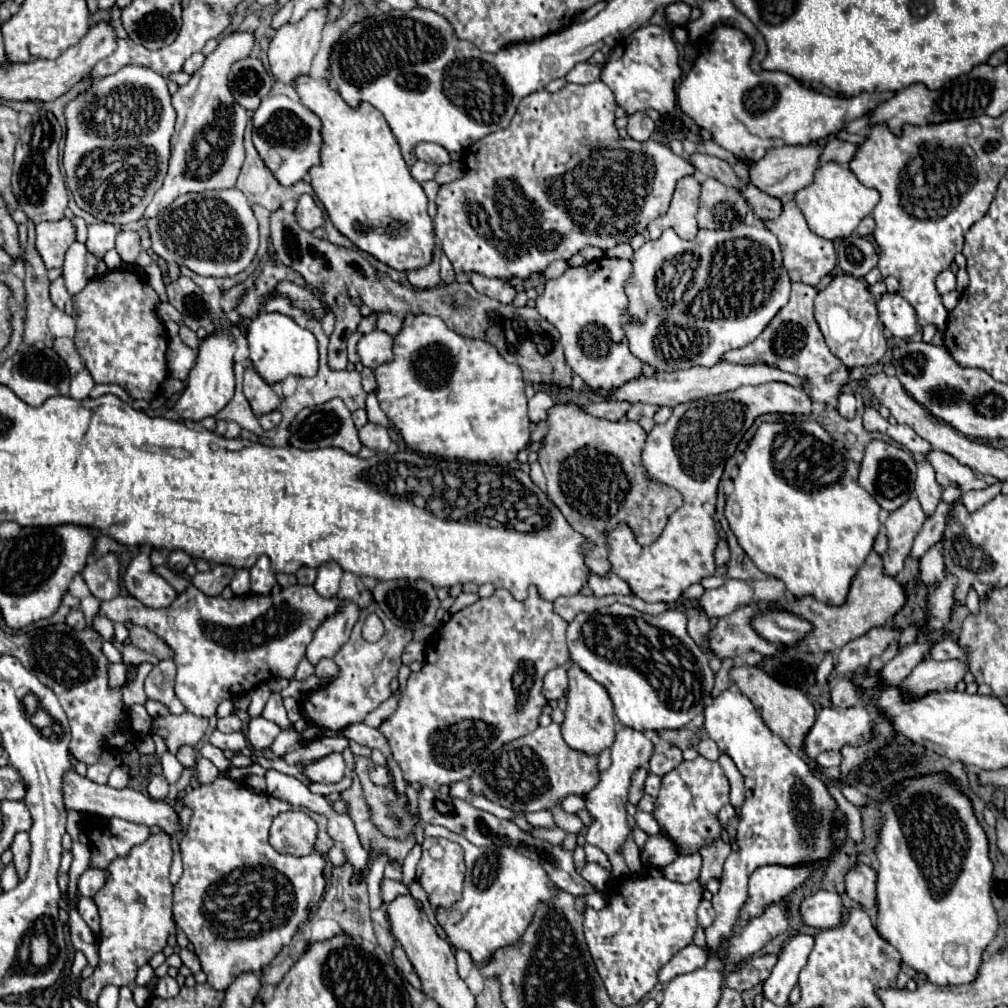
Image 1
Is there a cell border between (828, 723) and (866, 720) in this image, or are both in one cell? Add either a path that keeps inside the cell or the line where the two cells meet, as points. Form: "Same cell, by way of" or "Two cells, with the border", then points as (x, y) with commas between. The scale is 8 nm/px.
Same cell, by way of (847, 723)

